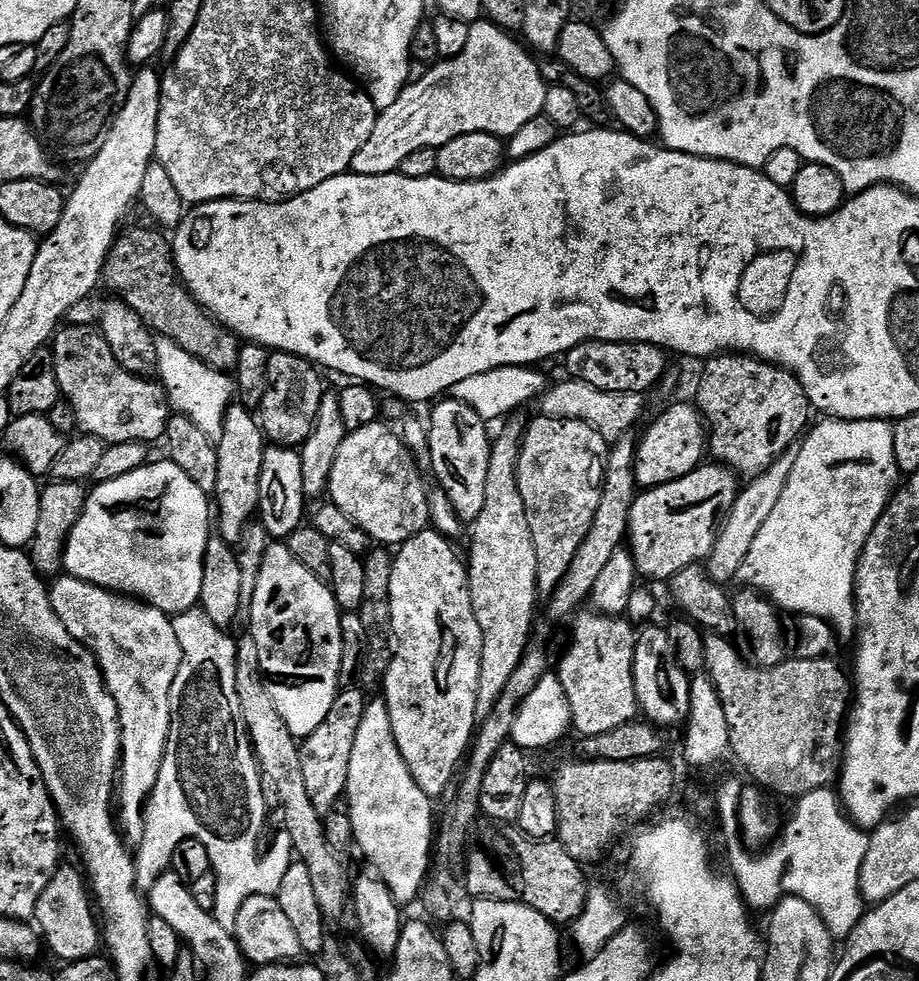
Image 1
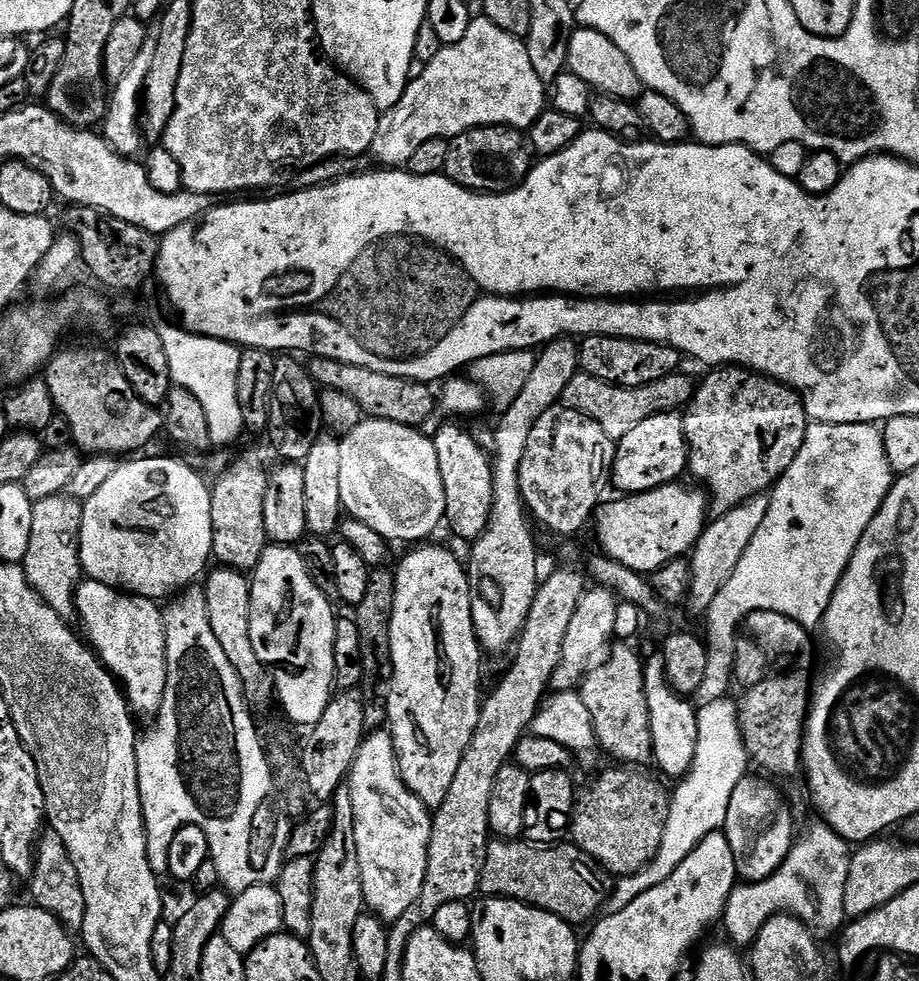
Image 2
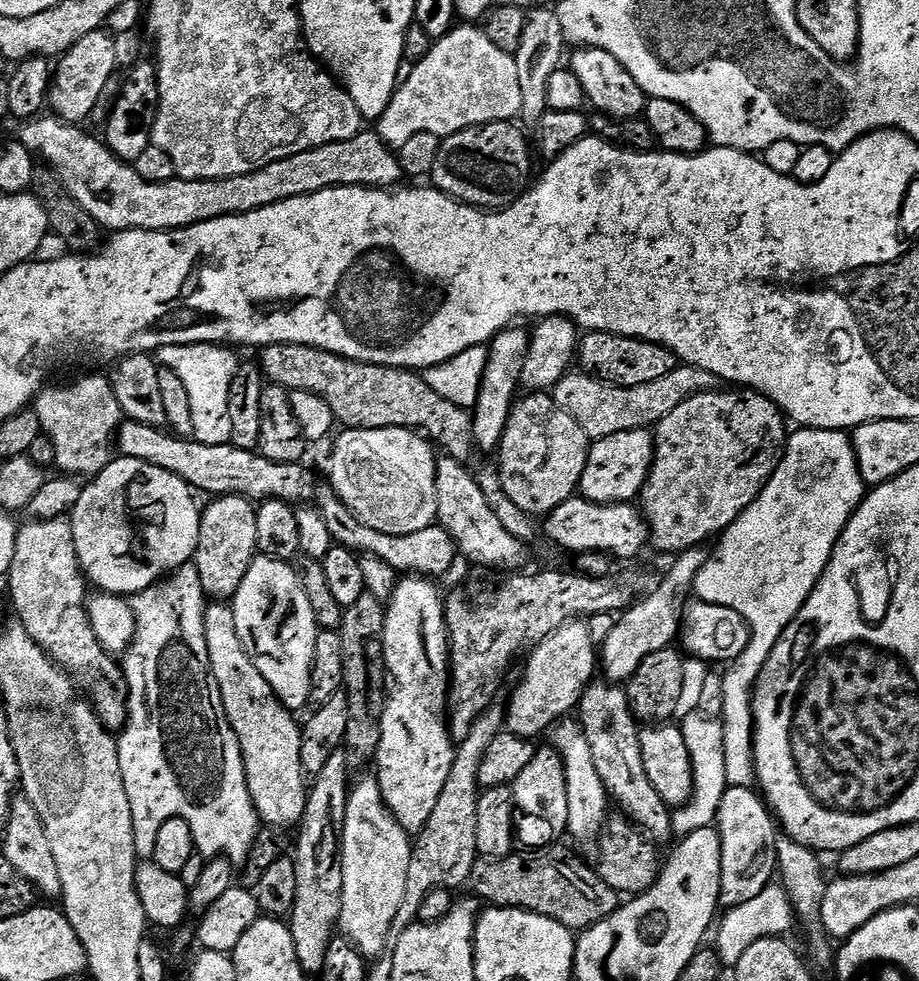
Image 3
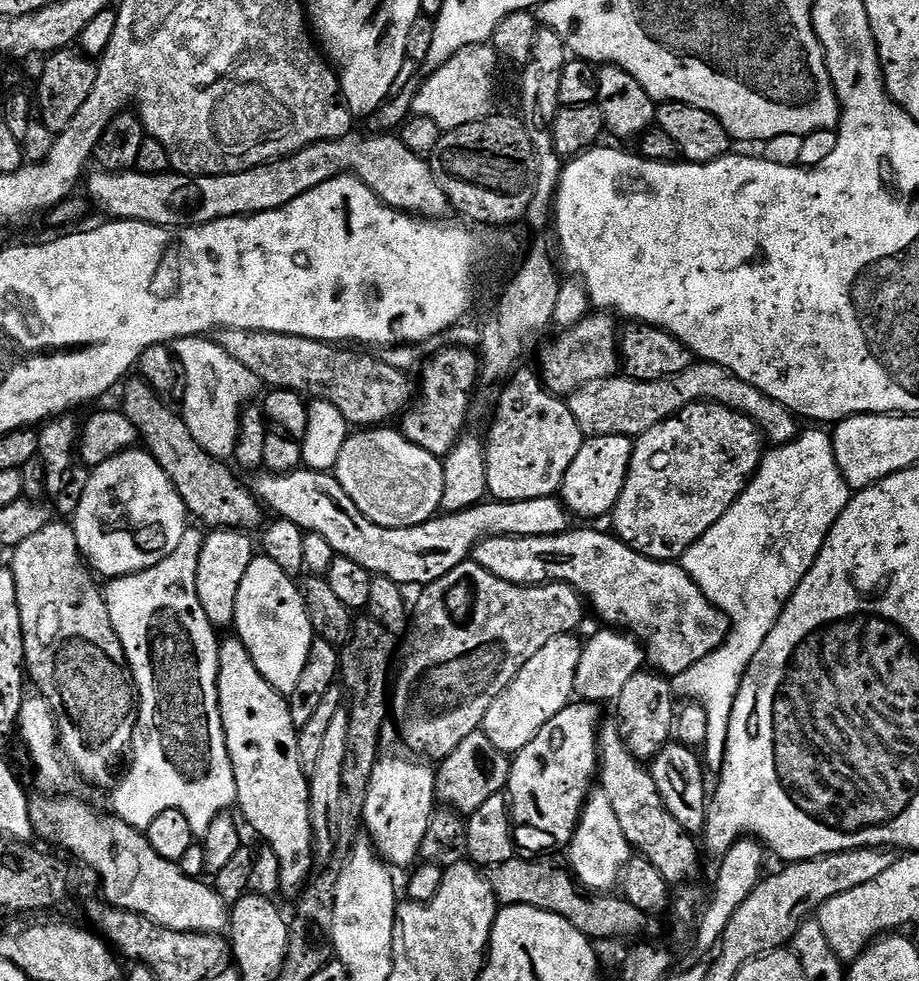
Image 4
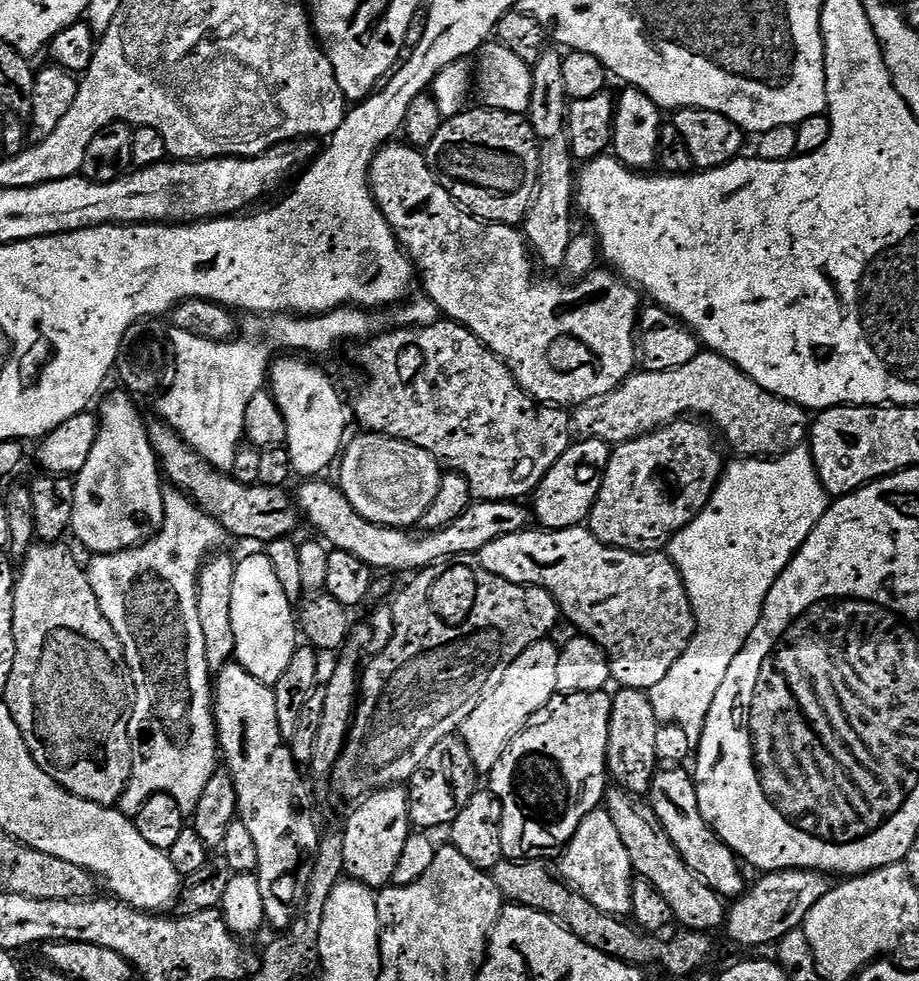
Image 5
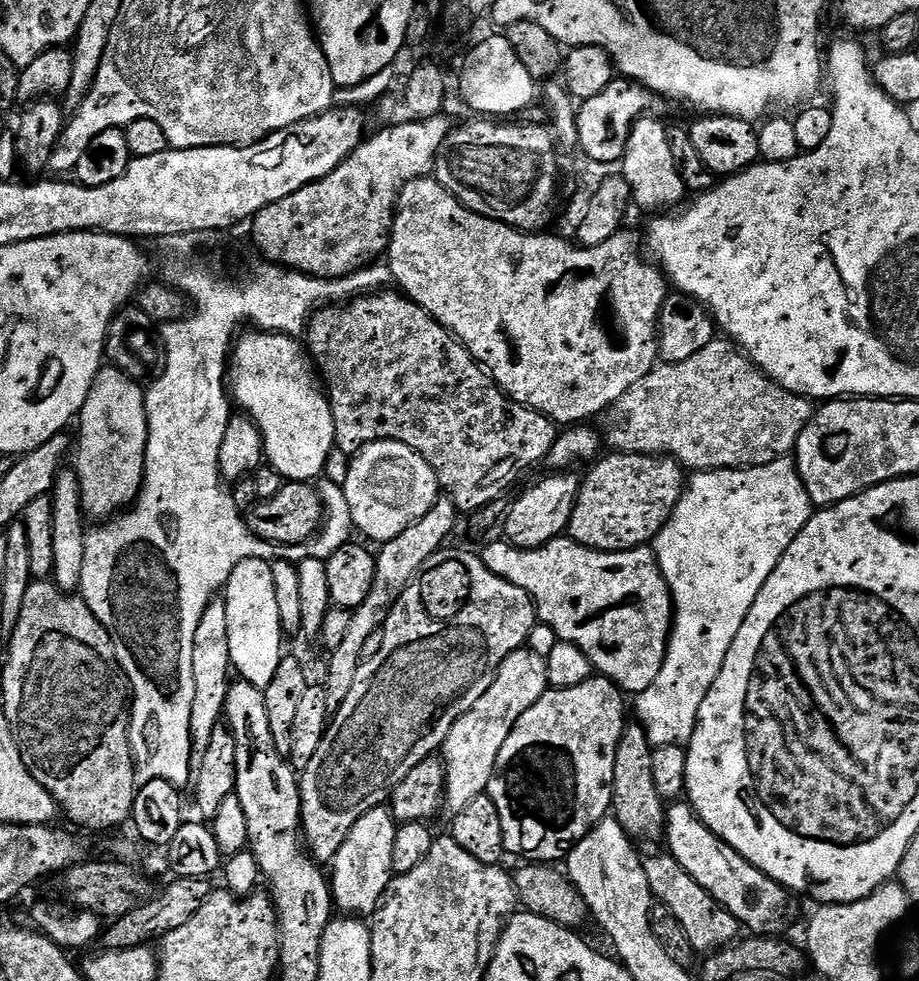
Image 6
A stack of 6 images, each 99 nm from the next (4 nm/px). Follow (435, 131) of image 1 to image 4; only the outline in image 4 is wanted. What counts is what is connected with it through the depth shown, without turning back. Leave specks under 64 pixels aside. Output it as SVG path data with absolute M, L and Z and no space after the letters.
M475 44L458 50L454 58L447 60L438 71L427 77L429 80L420 89L415 89L411 111L417 117L430 119L442 130L461 128L470 122L486 119L494 112L496 64L498 57L488 44Z

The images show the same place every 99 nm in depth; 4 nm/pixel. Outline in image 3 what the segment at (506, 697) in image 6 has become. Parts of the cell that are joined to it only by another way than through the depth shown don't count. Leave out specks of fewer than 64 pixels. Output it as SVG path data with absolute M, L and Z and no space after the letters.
M587 623L564 624L531 649L524 681L516 688L512 701L506 704L506 728L516 736L537 738L565 719L577 707L584 691L598 672L598 644L592 641Z

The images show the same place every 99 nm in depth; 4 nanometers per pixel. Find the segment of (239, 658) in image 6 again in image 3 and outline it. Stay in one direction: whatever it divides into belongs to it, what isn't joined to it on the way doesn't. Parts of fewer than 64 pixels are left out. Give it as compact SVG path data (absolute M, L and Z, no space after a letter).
M257 555L250 570L246 570L246 578L242 578L242 586L238 586L230 607L242 646L246 646L254 666L258 666L262 678L270 682L285 708L309 707L312 672L318 657L318 625L310 598L306 598L306 590L302 590L296 577L295 567L274 557Z

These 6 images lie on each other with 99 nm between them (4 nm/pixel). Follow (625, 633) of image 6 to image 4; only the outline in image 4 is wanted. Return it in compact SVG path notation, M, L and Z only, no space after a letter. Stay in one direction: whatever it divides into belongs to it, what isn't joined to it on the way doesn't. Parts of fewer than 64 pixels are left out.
M580 526L580 528L575 532L575 530L569 530L558 534L554 537L554 543L552 549L548 552L548 544L550 544L549 537L539 536L538 538L522 538L521 536L489 536L486 540L481 540L479 544L476 545L476 550L474 553L475 563L480 564L484 569L490 574L494 574L498 578L502 578L506 582L511 584L522 584L525 586L535 585L537 582L548 582L555 581L557 584L568 584L576 592L579 592L581 596L584 597L585 601L605 620L605 625L611 626L616 630L627 630L631 635L639 638L645 649L646 649L646 660L653 669L658 673L663 673L664 676L668 678L679 678L686 670L690 670L698 662L702 662L702 658L706 658L711 652L716 652L724 644L724 640L728 637L729 622L728 615L722 610L718 610L711 604L706 598L706 594L702 594L702 590L696 585L695 582L688 579L688 572L679 563L669 562L666 560L651 560L646 558L642 554L638 554L630 546L626 546L621 540L616 539L615 535L609 534L607 531L595 532L595 527L592 526Z

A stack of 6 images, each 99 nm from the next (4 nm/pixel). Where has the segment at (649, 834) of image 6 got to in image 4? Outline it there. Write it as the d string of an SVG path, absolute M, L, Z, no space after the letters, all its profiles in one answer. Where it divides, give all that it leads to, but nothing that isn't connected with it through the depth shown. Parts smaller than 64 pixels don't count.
M642 670L626 682L622 693L614 701L614 718L619 726L619 733L637 760L646 762L654 759L671 741L676 724L674 694L676 695L673 683L663 673Z

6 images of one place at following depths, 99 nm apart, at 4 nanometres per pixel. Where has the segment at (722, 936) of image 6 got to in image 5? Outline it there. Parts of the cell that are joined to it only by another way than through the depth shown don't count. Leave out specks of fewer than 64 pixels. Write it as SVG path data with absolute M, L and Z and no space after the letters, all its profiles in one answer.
M613 787L606 797L606 809L612 816L622 842L630 850L632 866L637 875L649 881L655 889L664 894L673 909L674 917L681 927L703 932L725 925L727 907L723 897L681 856L664 829L653 805L639 795L633 795L623 787Z

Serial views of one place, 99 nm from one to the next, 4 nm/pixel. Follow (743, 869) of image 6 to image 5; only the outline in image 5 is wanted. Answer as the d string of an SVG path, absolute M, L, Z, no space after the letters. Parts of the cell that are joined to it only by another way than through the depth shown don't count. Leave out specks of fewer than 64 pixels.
M666 768L654 778L652 805L659 816L667 836L681 856L711 887L724 898L739 898L746 892L741 857L726 842L722 842L701 812L695 777L684 768Z

